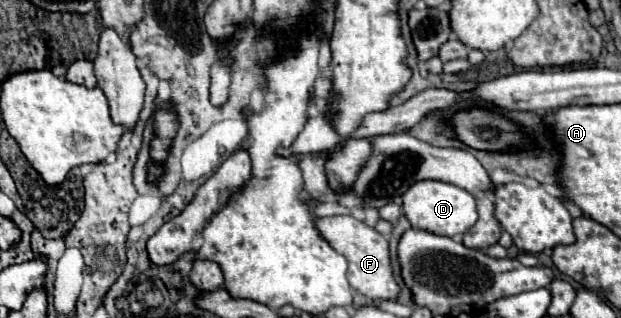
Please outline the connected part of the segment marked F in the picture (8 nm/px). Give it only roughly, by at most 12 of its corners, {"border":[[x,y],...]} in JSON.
{"border":[[350,217],[316,219],[348,259],[350,285],[396,299],[388,239]]}

